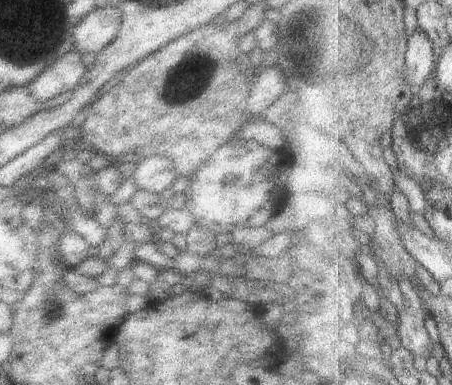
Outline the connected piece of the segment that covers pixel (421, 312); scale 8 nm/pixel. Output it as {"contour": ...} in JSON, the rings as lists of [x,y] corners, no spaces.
{"contour":[[[401,279],[399,286],[405,299],[398,312],[396,329],[401,338],[401,346],[411,350],[415,356],[430,357],[433,354],[434,342],[424,326],[430,316],[425,309],[425,302],[411,279]]]}

